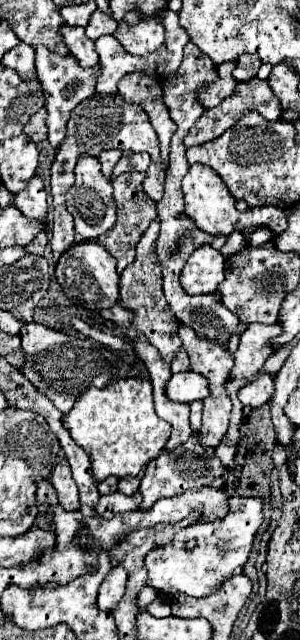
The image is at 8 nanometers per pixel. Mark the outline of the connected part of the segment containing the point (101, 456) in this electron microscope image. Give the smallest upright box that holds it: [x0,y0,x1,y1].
[64,377,170,481]

